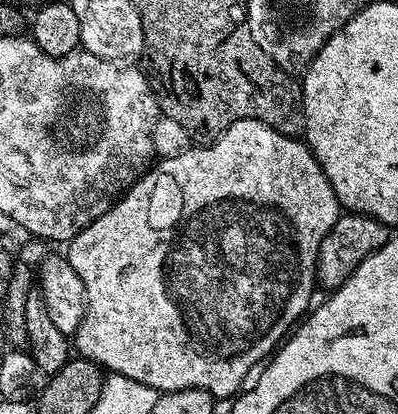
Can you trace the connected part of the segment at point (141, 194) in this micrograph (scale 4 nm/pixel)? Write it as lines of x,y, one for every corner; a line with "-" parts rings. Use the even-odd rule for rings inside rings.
239,120
213,140
216,141
205,148
190,146
182,154
163,157
159,161
160,165
157,168
149,167
117,200
116,205
102,214
102,218
90,222
86,230
82,230
66,244
68,261
70,266
74,266
74,274
82,278
88,303
82,326
74,337
75,351
77,348
76,352
81,357
92,360
109,373
134,378
134,382
142,382
161,394
187,388
203,388
214,398
235,397
245,387
244,379
253,375
252,367
260,359
263,361
271,357
281,341
297,327
298,321
308,312
310,294
317,283
316,259
322,246
322,238
330,234
334,222
342,215
338,198
322,166
303,139
283,136
261,120

